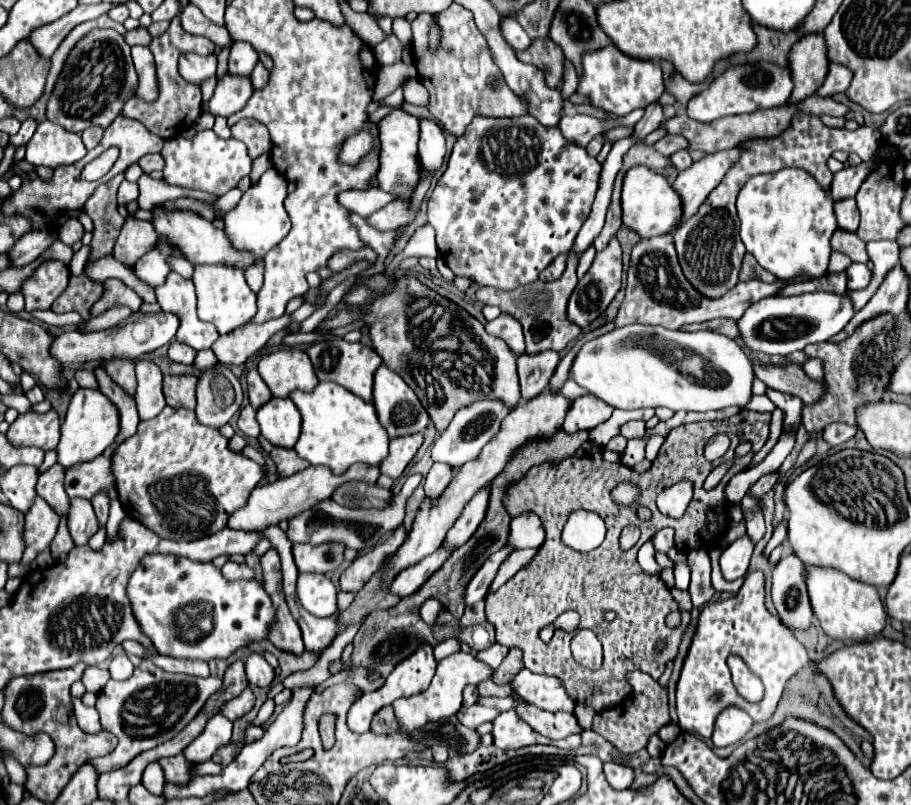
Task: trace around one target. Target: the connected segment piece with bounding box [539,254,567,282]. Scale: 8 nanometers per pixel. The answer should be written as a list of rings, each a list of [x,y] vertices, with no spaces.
[[[559,254],[543,272],[541,272],[541,280],[545,282],[545,280],[557,280],[561,274],[563,274],[563,270],[565,270],[565,262],[567,262],[567,254]]]

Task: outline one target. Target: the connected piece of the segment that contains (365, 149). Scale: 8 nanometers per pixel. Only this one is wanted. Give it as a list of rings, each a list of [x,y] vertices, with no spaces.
[[[361,130],[359,134],[353,134],[341,148],[339,154],[339,162],[341,164],[357,164],[361,162],[361,158],[365,158],[367,154],[371,154],[371,150],[375,148],[375,140],[371,136],[371,132]]]

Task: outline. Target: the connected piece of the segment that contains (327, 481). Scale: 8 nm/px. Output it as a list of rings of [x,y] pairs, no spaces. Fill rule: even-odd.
[[[309,466],[293,476],[285,476],[285,478],[279,478],[277,482],[273,484],[267,484],[267,486],[261,486],[261,488],[255,488],[253,494],[249,496],[249,502],[245,508],[237,510],[231,518],[229,518],[229,528],[235,528],[235,530],[255,530],[255,532],[263,532],[265,526],[269,524],[279,524],[281,520],[289,520],[309,508],[313,508],[317,502],[321,500],[329,500],[333,496],[333,492],[345,484],[345,482],[351,482],[351,480],[359,480],[359,482],[367,482],[367,484],[375,484],[377,478],[379,478],[379,468],[377,466],[351,466],[345,474],[339,474],[335,476],[329,468],[325,466]]]

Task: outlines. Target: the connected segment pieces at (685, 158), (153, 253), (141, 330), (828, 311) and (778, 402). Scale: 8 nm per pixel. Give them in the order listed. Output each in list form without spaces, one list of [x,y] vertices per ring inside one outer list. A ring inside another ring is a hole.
[[[687,150],[675,152],[675,154],[671,156],[671,162],[673,162],[673,166],[677,168],[677,172],[679,172],[679,170],[687,170],[687,168],[693,164],[693,160],[691,160],[691,156],[689,156]]]
[[[159,238],[157,244],[155,244],[155,248],[149,250],[145,256],[141,256],[141,258],[137,260],[137,264],[133,266],[133,270],[135,270],[135,274],[137,274],[141,280],[145,280],[147,284],[151,284],[151,286],[155,288],[155,286],[163,284],[165,278],[167,278],[167,274],[171,272],[171,270],[169,270],[169,264],[167,264],[167,258],[169,258],[169,256],[179,256],[179,258],[183,258],[177,248],[173,248],[173,246],[167,244],[163,238]]]
[[[133,312],[129,318],[121,320],[119,326],[101,330],[101,332],[63,332],[59,338],[55,338],[51,346],[53,358],[57,358],[63,364],[85,364],[85,362],[99,362],[105,358],[139,358],[147,352],[153,352],[165,344],[169,344],[177,334],[177,316],[175,314],[141,314]]]
[[[811,292],[801,296],[771,296],[755,302],[749,310],[737,320],[743,342],[753,352],[789,356],[791,352],[803,350],[807,344],[825,342],[831,336],[839,334],[849,320],[853,318],[855,308],[851,298],[835,292]]]
[[[767,390],[769,400],[783,412],[783,432],[797,432],[801,418],[801,400],[791,394],[781,394],[777,390]]]

